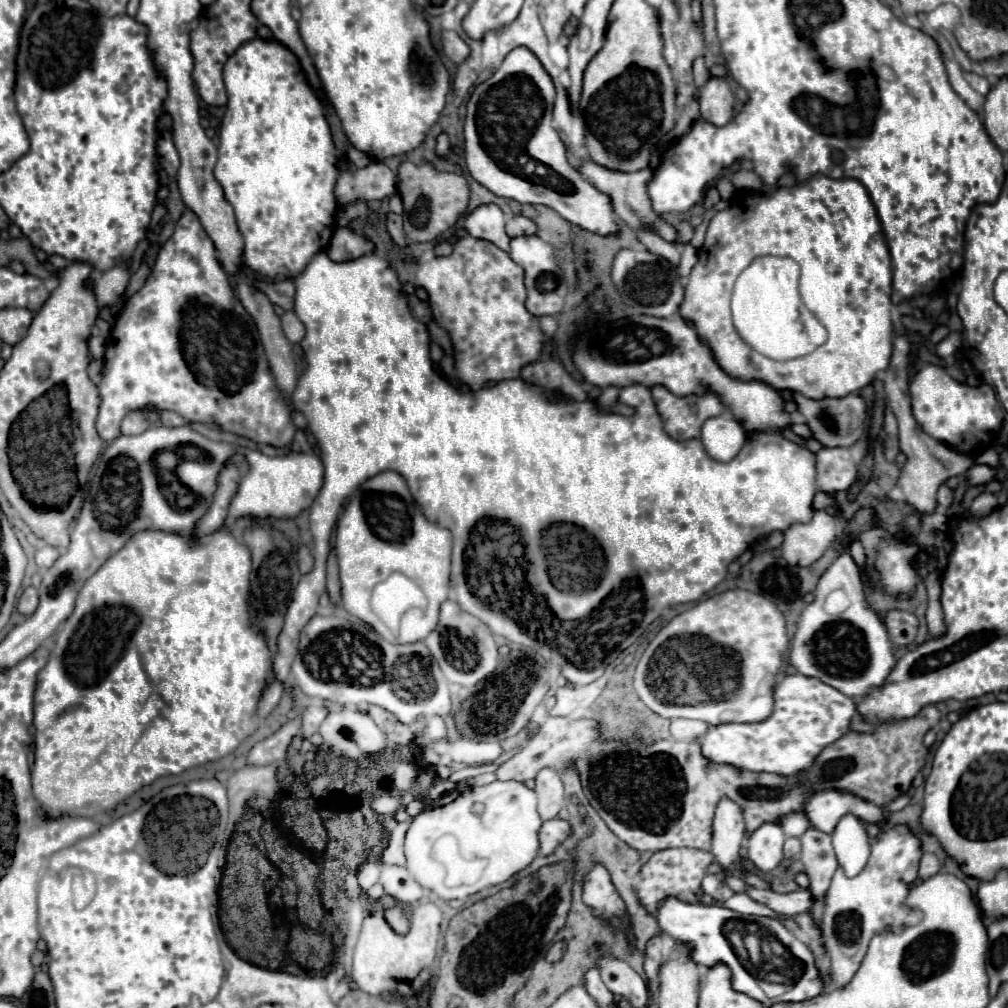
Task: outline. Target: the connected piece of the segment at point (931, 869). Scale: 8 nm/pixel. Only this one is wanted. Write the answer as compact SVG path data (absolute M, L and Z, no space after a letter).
M923 854L921 860L919 860L917 876L919 876L919 880L927 880L927 878L935 876L935 874L939 872L939 868L941 868L941 864L939 864L937 856L933 856L933 854Z

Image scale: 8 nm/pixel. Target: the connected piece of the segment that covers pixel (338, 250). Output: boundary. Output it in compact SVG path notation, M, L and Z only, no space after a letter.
M337 228L326 253L333 262L345 262L349 258L357 258L357 254L365 254L369 246L373 246L373 242L365 242L361 234L353 234L353 230Z

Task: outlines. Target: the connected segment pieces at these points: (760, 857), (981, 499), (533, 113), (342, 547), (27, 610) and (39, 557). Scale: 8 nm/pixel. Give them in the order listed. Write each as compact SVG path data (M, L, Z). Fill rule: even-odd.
M765 824L749 836L749 860L761 872L771 872L779 866L781 860L779 832L783 832L779 824Z
M991 492L979 494L977 500L975 500L973 506L971 506L973 514L977 514L977 516L985 516L985 514L993 512L995 508L997 508L997 498L995 498L995 494L991 494Z
M517 48L507 54L501 68L483 84L475 88L467 104L465 118L465 162L469 174L495 196L517 200L521 204L543 204L553 208L573 226L599 236L617 236L621 232L621 222L613 212L611 198L599 192L591 182L587 182L575 168L569 166L565 158L565 146L551 126L551 108L555 100L555 88L549 74L537 62L535 54L527 48Z
M361 492L355 494L349 500L343 516L339 518L337 530L335 530L335 554L339 560L343 608L349 614L361 618L373 630L377 630L377 634L385 636L391 642L397 642L395 636L389 636L389 628L385 628L385 624L379 618L375 618L375 614L371 612L371 594L373 594L373 588L379 582L383 582L391 572L401 572L409 576L425 592L429 600L429 606L427 606L427 634L429 634L437 626L439 606L449 594L451 548L453 548L451 532L447 528L427 522L425 516L417 510L417 506L415 506L415 518L411 518L411 534L407 542L395 544L380 539L365 522L365 514L361 510Z
M27 588L27 590L23 590L23 594L19 598L17 610L23 616L31 616L37 610L37 604L39 604L39 590L37 588Z
M43 548L43 550L39 550L37 554L35 554L35 562L37 562L37 566L43 566L43 568L49 568L53 562L57 560L57 552L53 550L53 548Z

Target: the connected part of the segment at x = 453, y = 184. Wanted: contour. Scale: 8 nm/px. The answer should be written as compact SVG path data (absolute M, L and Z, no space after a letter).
M403 162L399 166L397 190L403 198L403 226L411 242L433 242L435 238L439 238L467 210L471 194L469 184L463 176L451 172L435 172L431 164L417 168L411 162Z

